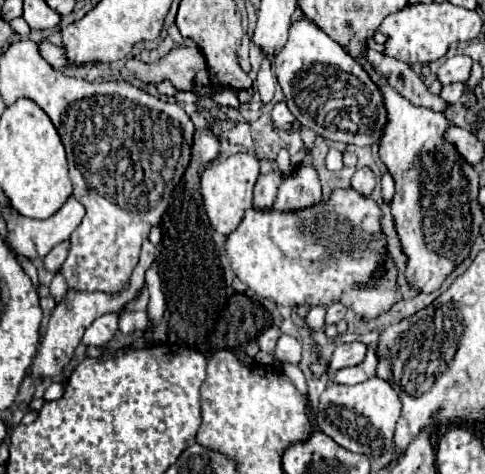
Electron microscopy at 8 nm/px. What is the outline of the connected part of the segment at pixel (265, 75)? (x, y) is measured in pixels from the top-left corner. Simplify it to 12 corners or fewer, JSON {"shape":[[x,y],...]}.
{"shape":[[264,56],[256,78],[260,100],[268,104],[276,90],[276,76],[270,64],[272,56]]}

